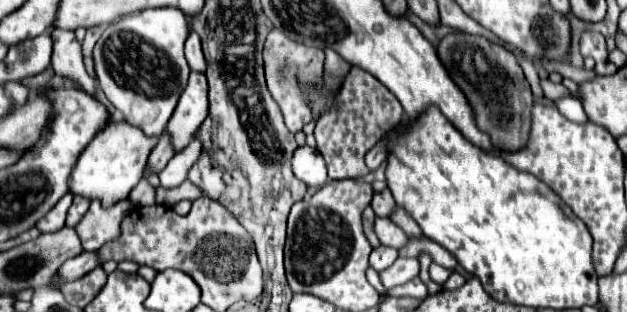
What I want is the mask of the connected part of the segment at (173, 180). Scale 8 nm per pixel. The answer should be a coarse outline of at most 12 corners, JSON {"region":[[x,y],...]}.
{"region":[[191,141],[159,173],[161,187],[173,189],[187,179],[199,141]]}

